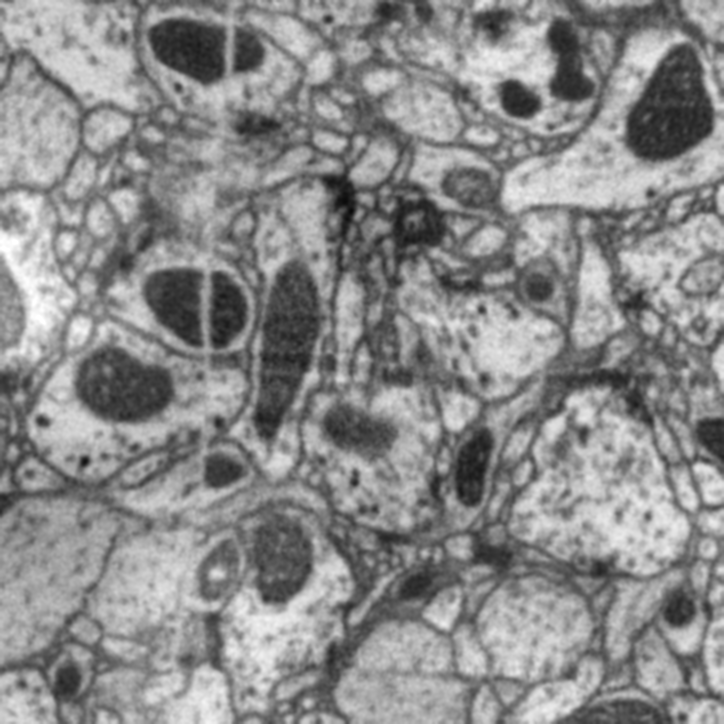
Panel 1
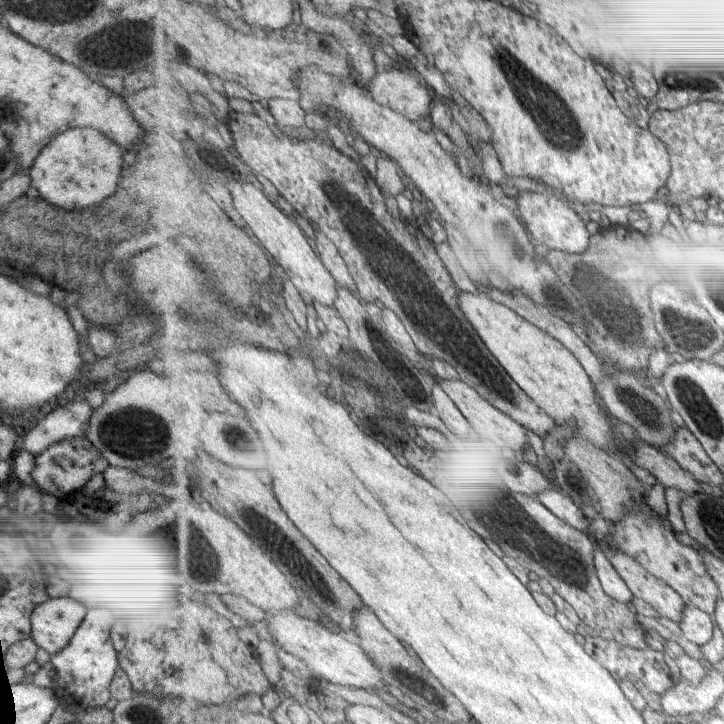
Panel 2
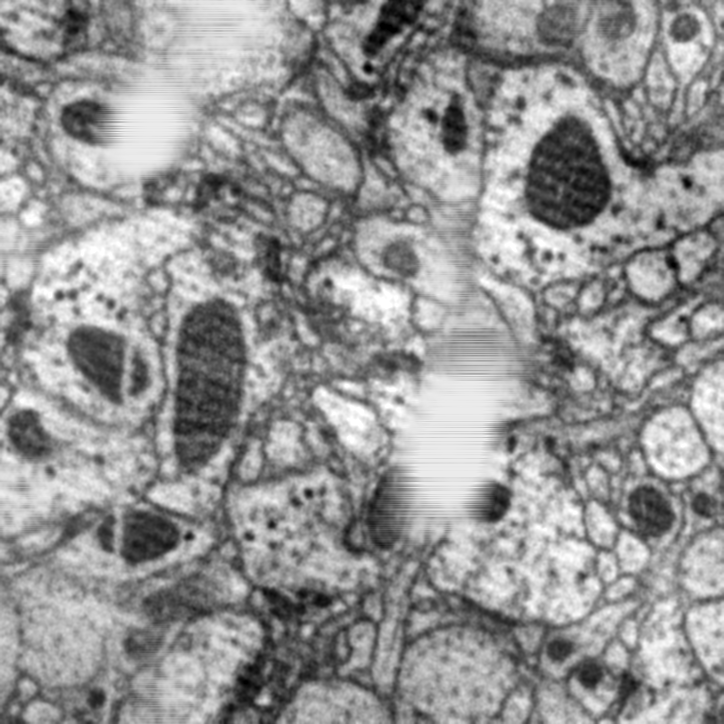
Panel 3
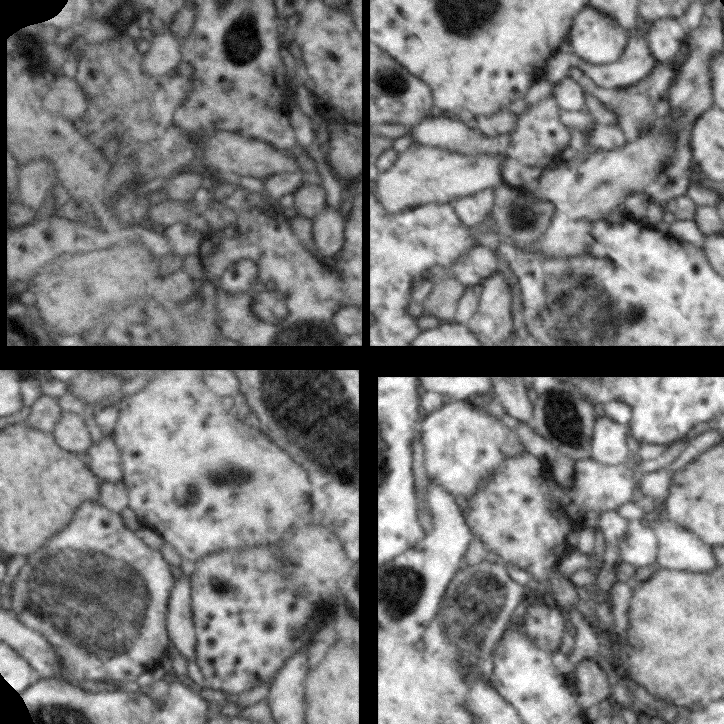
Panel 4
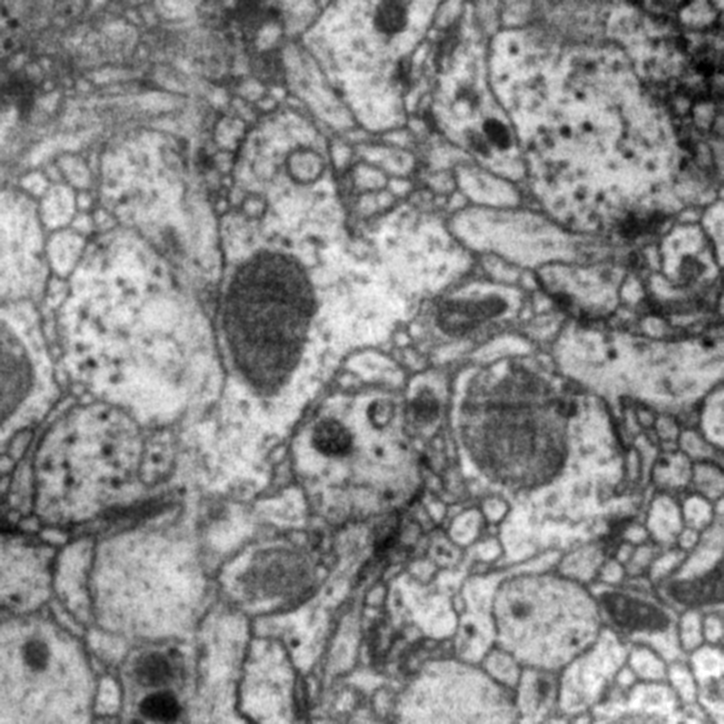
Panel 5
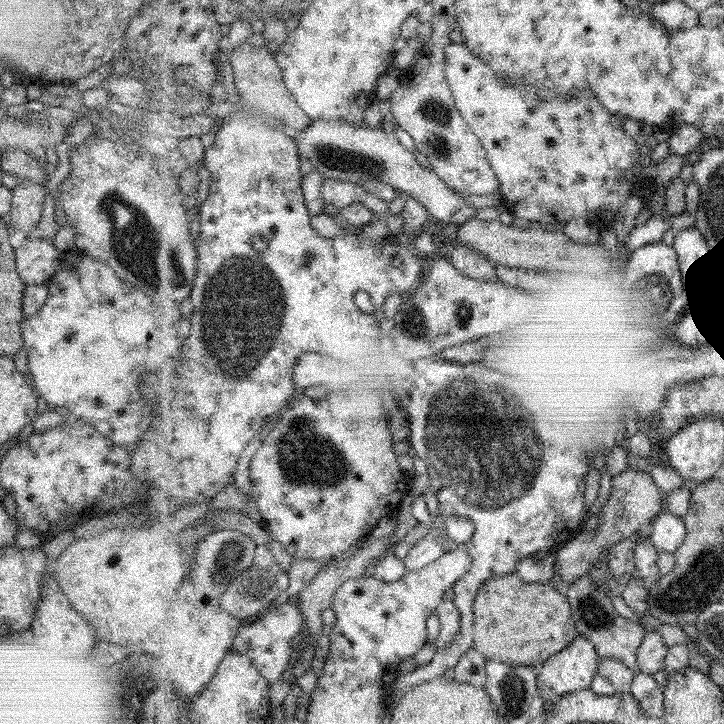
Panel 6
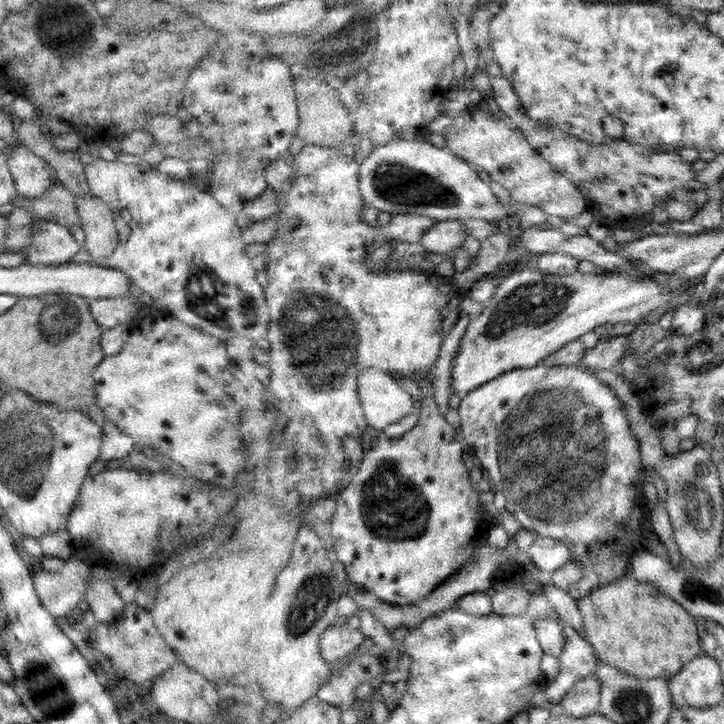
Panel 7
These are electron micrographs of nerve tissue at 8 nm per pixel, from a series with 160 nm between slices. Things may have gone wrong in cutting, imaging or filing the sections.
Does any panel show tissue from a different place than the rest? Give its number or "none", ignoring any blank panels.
2

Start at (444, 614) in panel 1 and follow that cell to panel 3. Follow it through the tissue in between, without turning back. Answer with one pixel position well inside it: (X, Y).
(361, 637)

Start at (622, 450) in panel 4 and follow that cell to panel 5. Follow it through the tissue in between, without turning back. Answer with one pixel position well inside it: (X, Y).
(470, 526)

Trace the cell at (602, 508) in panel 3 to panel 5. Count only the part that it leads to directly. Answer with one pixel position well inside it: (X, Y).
(665, 523)

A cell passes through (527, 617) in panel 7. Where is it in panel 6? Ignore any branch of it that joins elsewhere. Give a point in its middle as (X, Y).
(380, 623)

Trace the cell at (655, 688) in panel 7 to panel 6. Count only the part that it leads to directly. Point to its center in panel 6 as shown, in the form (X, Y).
(516, 690)

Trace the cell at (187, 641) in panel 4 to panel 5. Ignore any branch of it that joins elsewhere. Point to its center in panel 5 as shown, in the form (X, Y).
(20, 495)

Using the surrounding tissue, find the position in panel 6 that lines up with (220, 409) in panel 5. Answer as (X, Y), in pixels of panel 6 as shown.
(193, 424)

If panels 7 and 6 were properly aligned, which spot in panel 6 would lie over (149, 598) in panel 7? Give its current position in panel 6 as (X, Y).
(54, 544)

